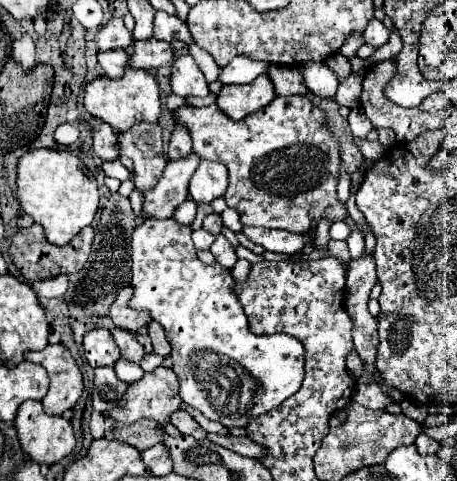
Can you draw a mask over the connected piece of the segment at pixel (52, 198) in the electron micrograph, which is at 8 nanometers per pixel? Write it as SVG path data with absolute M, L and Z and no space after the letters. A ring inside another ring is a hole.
M33 149L27 151L17 163L17 199L21 205L21 213L33 217L45 229L45 239L53 245L67 245L83 227L91 225L97 209L99 209L99 191L97 181L85 173L79 157L65 149Z

